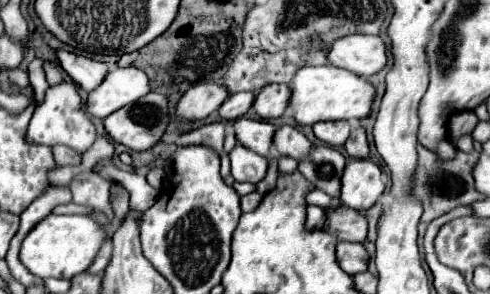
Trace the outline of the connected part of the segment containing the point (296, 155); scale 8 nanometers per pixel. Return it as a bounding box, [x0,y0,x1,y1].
[274,125,312,161]

